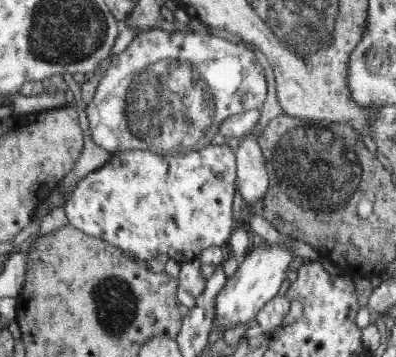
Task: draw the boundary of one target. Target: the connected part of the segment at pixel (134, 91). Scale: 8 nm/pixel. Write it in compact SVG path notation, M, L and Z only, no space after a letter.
M162 29L147 30L136 34L129 47L120 55L114 55L105 71L103 77L99 81L92 100L86 105L87 117L89 119L89 131L91 131L91 139L95 141L95 145L99 145L101 149L105 149L111 153L120 152L124 149L142 149L156 153L177 153L186 154L195 150L200 150L210 145L213 137L220 132L220 128L224 125L225 119L236 116L241 112L249 110L260 110L267 97L267 81L263 66L256 61L253 51L242 44L242 42L233 43L219 37L210 35L208 32L190 32L175 29L172 32Z

